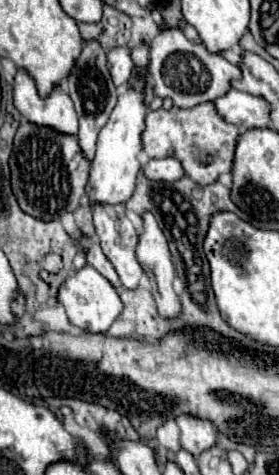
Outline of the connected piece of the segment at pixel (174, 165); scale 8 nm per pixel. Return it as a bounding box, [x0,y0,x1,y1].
[142,156,184,182]

